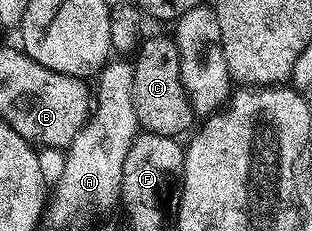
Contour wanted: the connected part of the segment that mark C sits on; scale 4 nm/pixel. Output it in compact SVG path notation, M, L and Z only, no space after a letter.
M171 35L152 36L149 40L147 37L141 43L136 58L132 64L134 74L132 101L137 125L146 132L183 137L183 132L188 127L189 129L193 127L194 113L182 86L180 55L175 39Z

